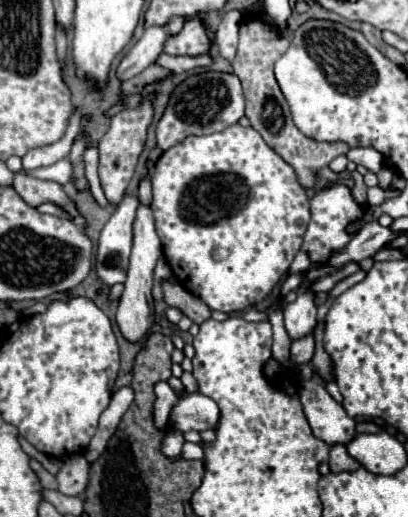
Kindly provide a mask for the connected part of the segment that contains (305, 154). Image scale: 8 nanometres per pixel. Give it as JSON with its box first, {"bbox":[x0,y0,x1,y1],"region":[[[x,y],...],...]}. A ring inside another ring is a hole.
{"bbox":[233,20,335,190],"region":[[[245,20],[239,28],[239,50],[233,60],[233,74],[239,76],[243,84],[243,94],[247,102],[245,116],[249,118],[251,128],[255,128],[263,136],[263,140],[295,170],[299,184],[309,190],[315,186],[317,170],[321,170],[335,158],[335,142],[311,140],[293,124],[289,106],[273,76],[273,64],[287,48],[289,38],[283,38],[275,26],[263,20]]]}

